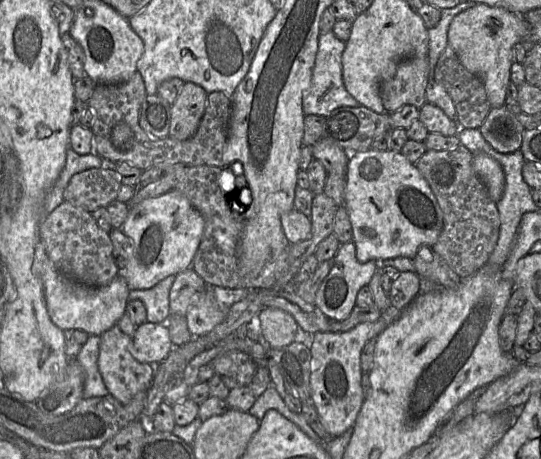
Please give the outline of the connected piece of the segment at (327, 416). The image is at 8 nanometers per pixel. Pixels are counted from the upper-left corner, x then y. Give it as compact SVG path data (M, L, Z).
M390 306L376 322L363 322L346 332L316 332L313 334L311 352L311 400L321 423L331 437L343 435L355 425L364 403L361 380L361 352L364 345L376 338L401 314L402 310Z

